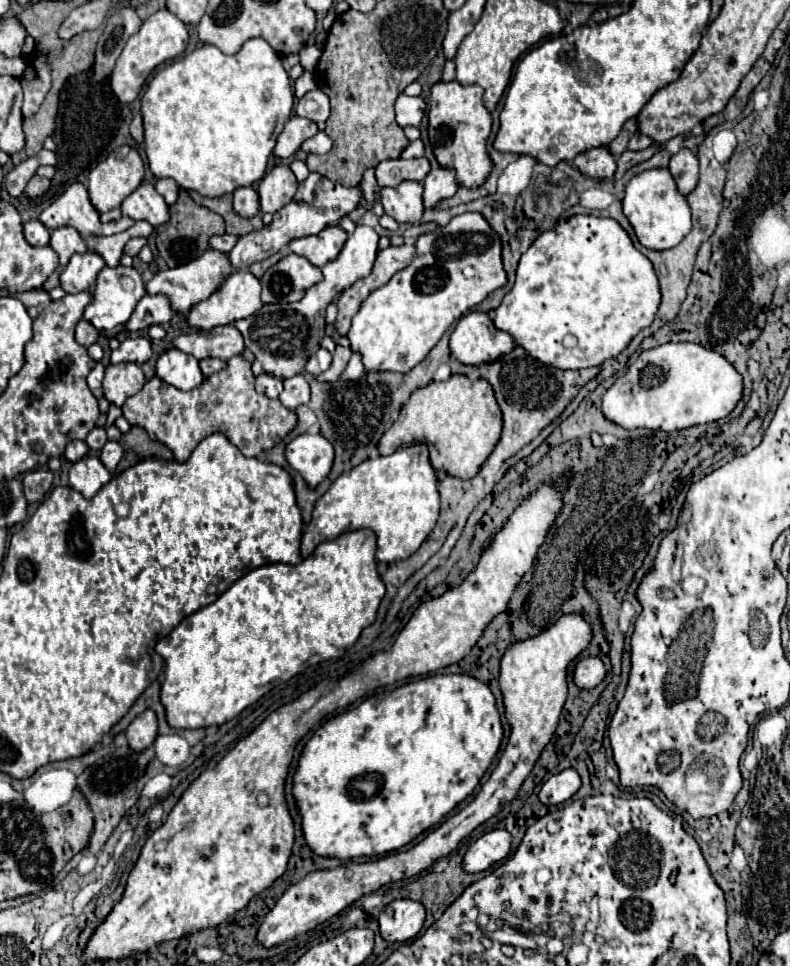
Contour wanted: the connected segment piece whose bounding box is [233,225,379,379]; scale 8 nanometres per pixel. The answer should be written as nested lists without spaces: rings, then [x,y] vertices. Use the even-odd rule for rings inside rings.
[[[367,225],[357,227],[355,233],[349,235],[339,257],[321,267],[323,281],[313,285],[301,301],[287,303],[287,305],[279,305],[279,303],[263,305],[255,315],[233,323],[245,339],[245,347],[263,365],[265,373],[271,373],[279,379],[287,379],[303,371],[303,365],[309,359],[311,349],[319,349],[319,343],[325,337],[325,307],[343,289],[347,289],[357,279],[367,277],[371,273],[375,255],[377,255],[377,241],[379,241],[379,235],[371,227]]]

